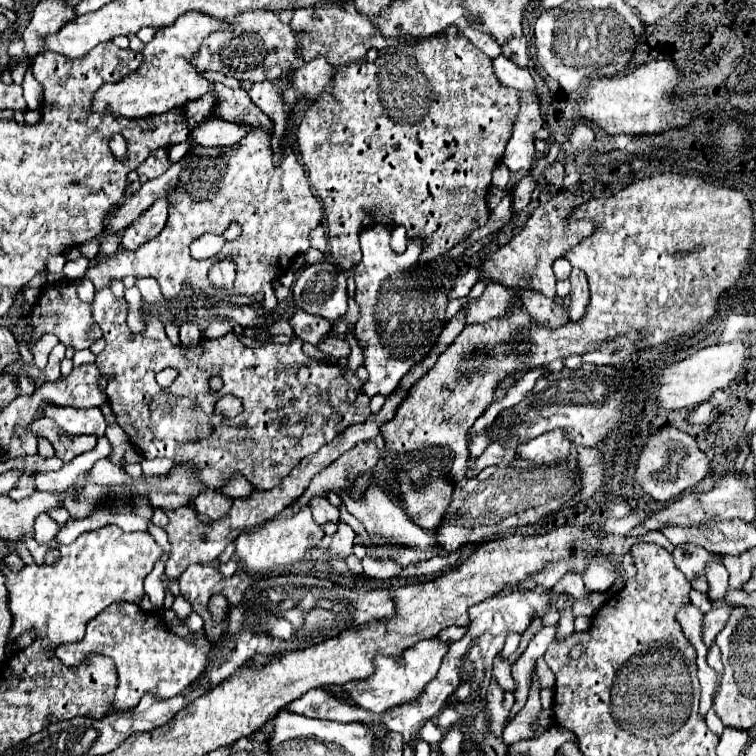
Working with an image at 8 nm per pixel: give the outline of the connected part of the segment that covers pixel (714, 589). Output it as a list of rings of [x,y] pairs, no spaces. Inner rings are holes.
[[[708,562],[706,564],[706,578],[710,584],[710,596],[722,598],[728,590],[728,572],[722,562]]]

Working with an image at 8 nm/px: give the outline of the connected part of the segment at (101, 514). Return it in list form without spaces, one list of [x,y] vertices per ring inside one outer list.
[[[126,490],[124,494],[108,494],[106,500],[86,518],[70,518],[64,526],[60,526],[60,544],[70,544],[82,532],[96,530],[108,524],[120,526],[124,532],[132,530],[148,530],[148,522],[154,514],[154,506],[148,498],[136,490]]]

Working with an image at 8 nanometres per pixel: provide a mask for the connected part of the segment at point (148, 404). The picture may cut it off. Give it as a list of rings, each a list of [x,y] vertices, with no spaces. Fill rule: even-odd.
[[[102,288],[100,292],[96,292],[94,302],[92,302],[92,318],[94,318],[94,322],[96,322],[96,324],[102,328],[102,332],[104,332],[106,348],[104,348],[104,352],[100,352],[100,354],[96,356],[96,362],[94,362],[94,364],[96,364],[98,372],[108,378],[106,396],[108,396],[108,404],[110,404],[110,408],[112,408],[112,412],[114,412],[114,416],[116,416],[116,422],[120,424],[120,428],[126,432],[128,440],[140,450],[140,454],[142,454],[144,458],[148,458],[148,460],[150,460],[150,458],[170,458],[170,460],[174,460],[176,464],[194,466],[194,468],[196,468],[196,478],[198,478],[198,482],[202,482],[202,484],[208,486],[208,488],[220,490],[220,488],[224,488],[234,476],[244,476],[256,490],[270,490],[270,488],[274,488],[274,486],[300,462],[300,458],[312,454],[314,450],[318,450],[320,446],[324,446],[328,440],[332,440],[334,436],[338,436],[338,434],[344,430],[344,424],[360,424],[360,422],[364,422],[364,420],[370,416],[370,406],[368,406],[370,398],[362,392],[362,382],[356,378],[356,374],[352,374],[348,368],[346,368],[346,372],[342,372],[340,366],[338,366],[338,364],[332,364],[332,362],[322,364],[322,362],[310,360],[310,358],[302,352],[302,340],[300,340],[298,336],[294,336],[290,344],[274,344],[274,342],[272,342],[272,344],[264,344],[264,346],[258,346],[258,348],[250,348],[250,346],[242,344],[236,334],[226,334],[226,336],[214,338],[214,340],[200,340],[196,346],[190,346],[190,348],[188,348],[188,346],[184,346],[184,344],[172,346],[172,342],[170,342],[168,336],[164,334],[164,324],[162,324],[158,318],[144,314],[144,330],[142,330],[140,334],[136,334],[136,332],[132,332],[132,330],[128,328],[126,316],[128,316],[128,302],[126,302],[124,298],[116,298],[110,288]],[[164,368],[176,368],[176,370],[180,372],[178,380],[176,380],[170,388],[160,388],[160,386],[156,384],[156,374],[158,374],[160,370],[164,370]],[[214,374],[220,374],[222,380],[224,380],[224,388],[222,388],[220,392],[208,392],[208,378],[214,376]],[[226,394],[240,396],[242,402],[244,402],[244,412],[242,412],[240,416],[232,418],[232,420],[214,414],[214,404],[216,404],[222,396],[226,396]]]

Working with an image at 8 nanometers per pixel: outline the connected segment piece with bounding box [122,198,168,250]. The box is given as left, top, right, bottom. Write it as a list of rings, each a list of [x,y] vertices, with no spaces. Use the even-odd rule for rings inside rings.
[[[158,198],[154,200],[154,204],[140,214],[140,218],[122,232],[122,246],[128,250],[136,250],[142,244],[146,244],[148,240],[156,238],[168,218],[168,202],[166,198]]]

